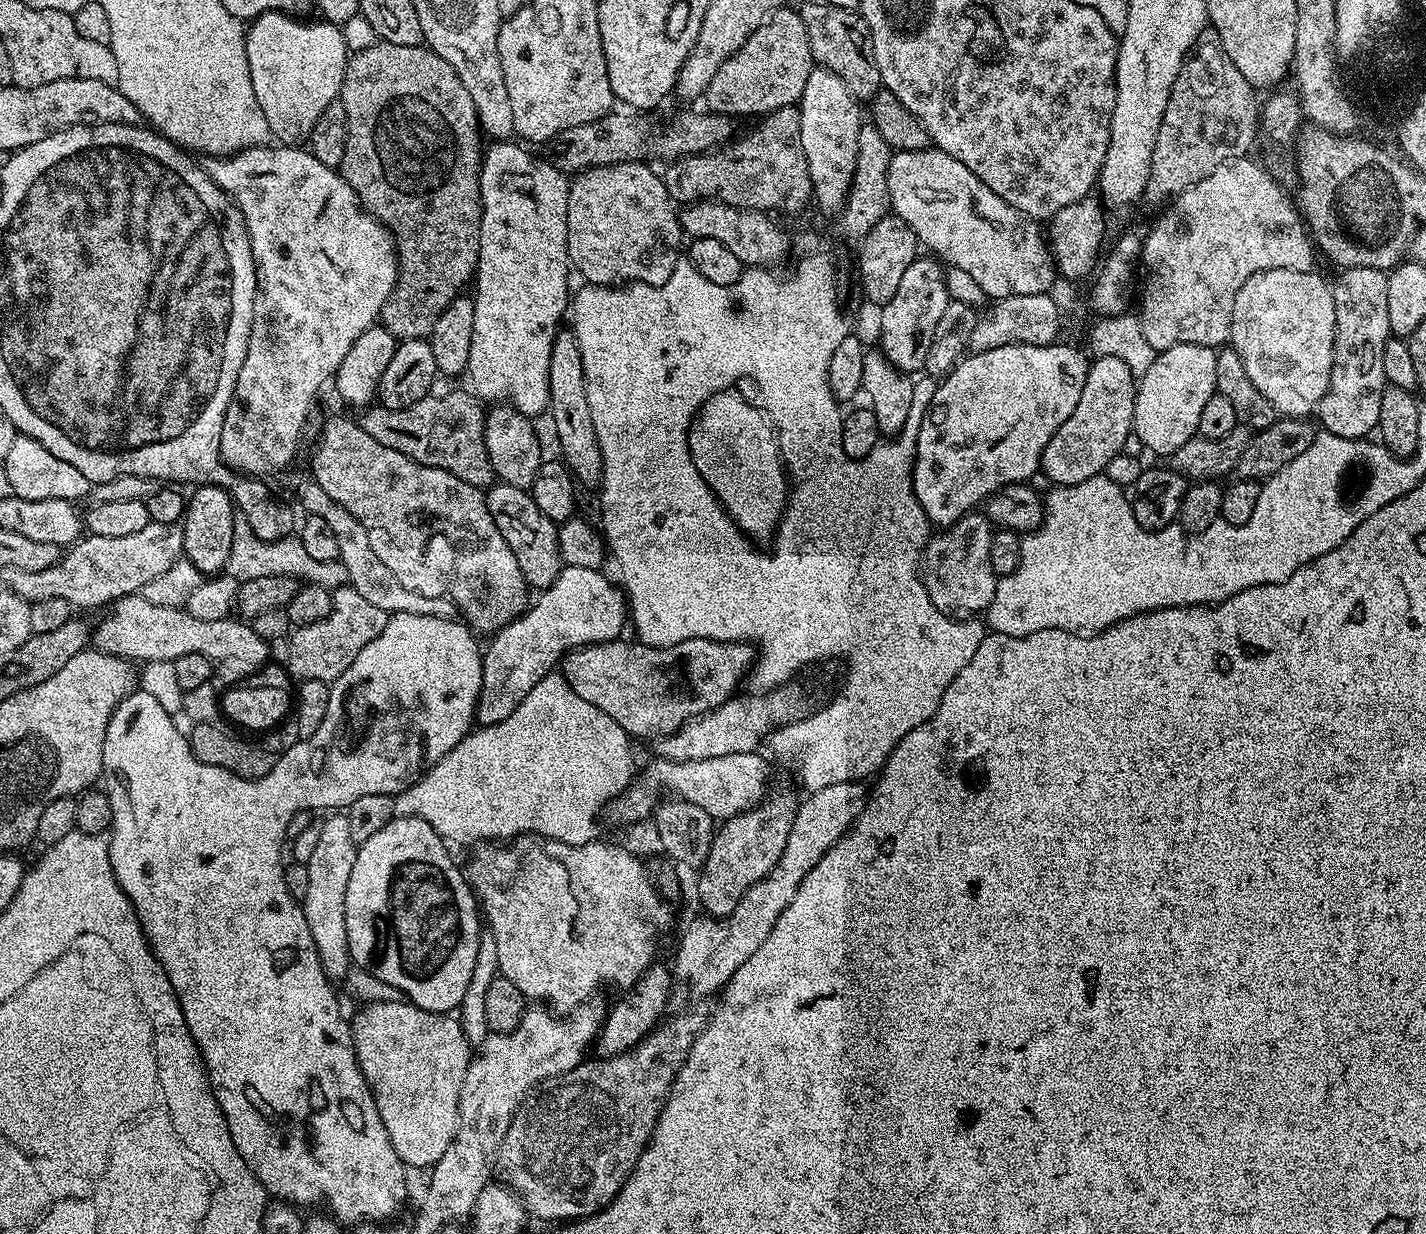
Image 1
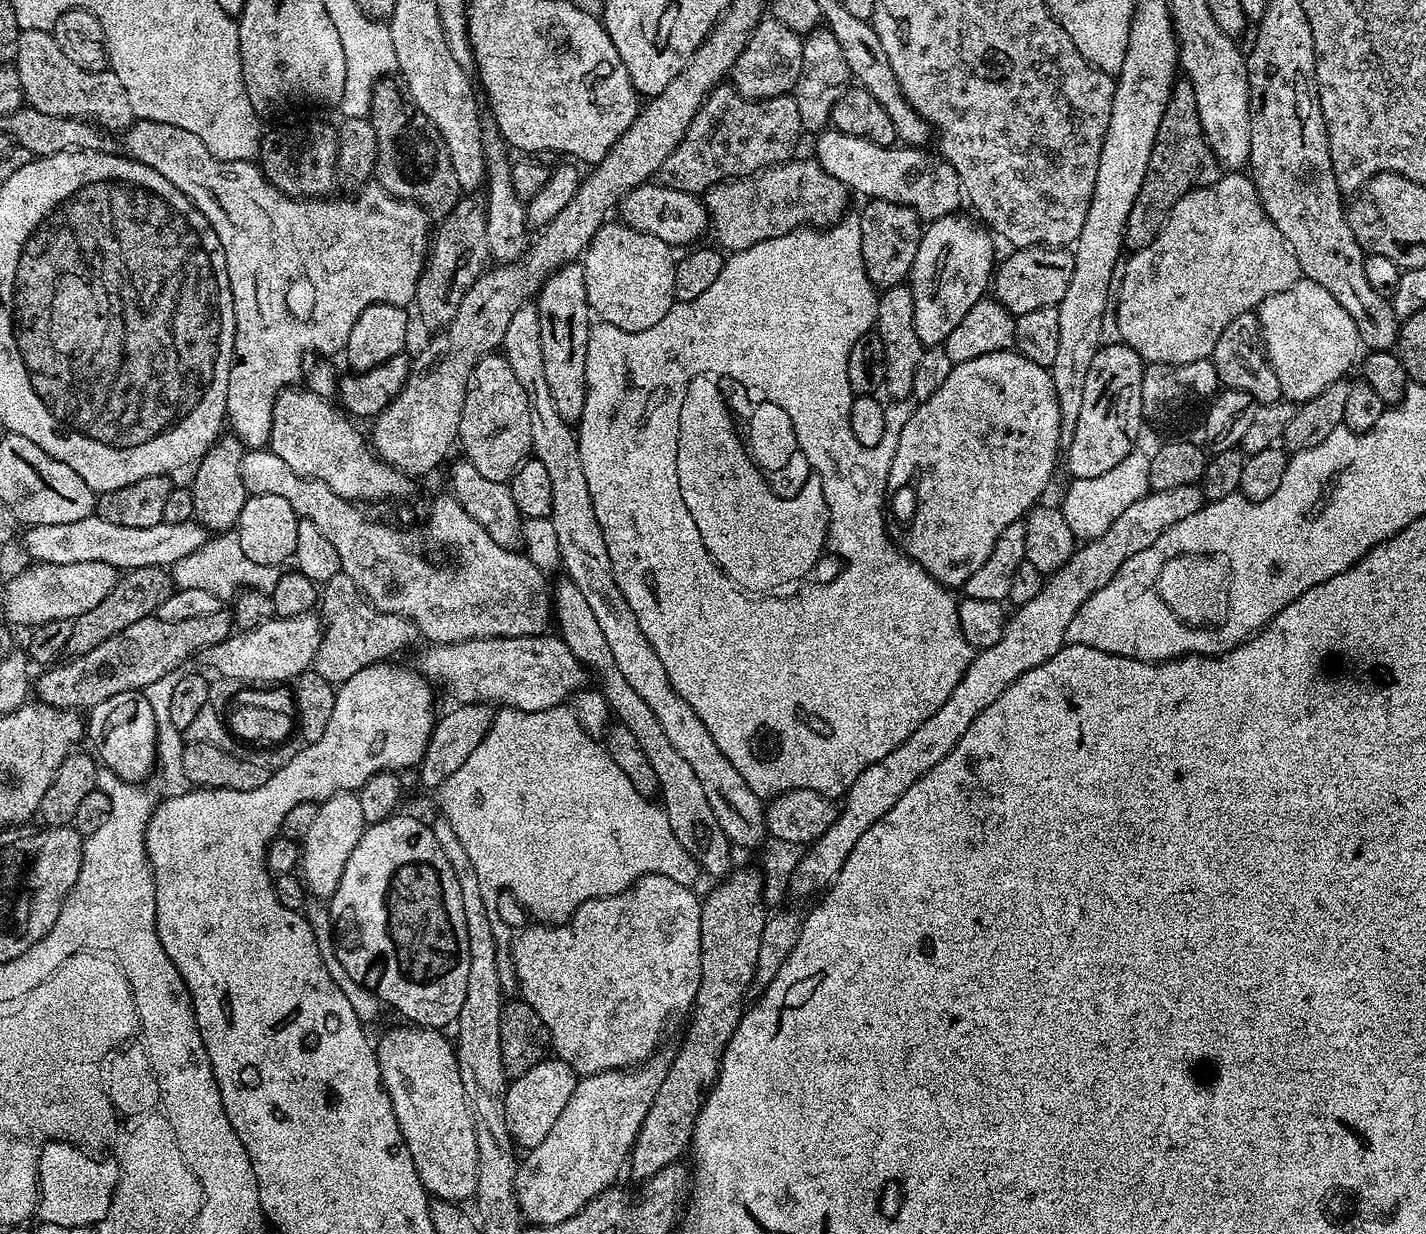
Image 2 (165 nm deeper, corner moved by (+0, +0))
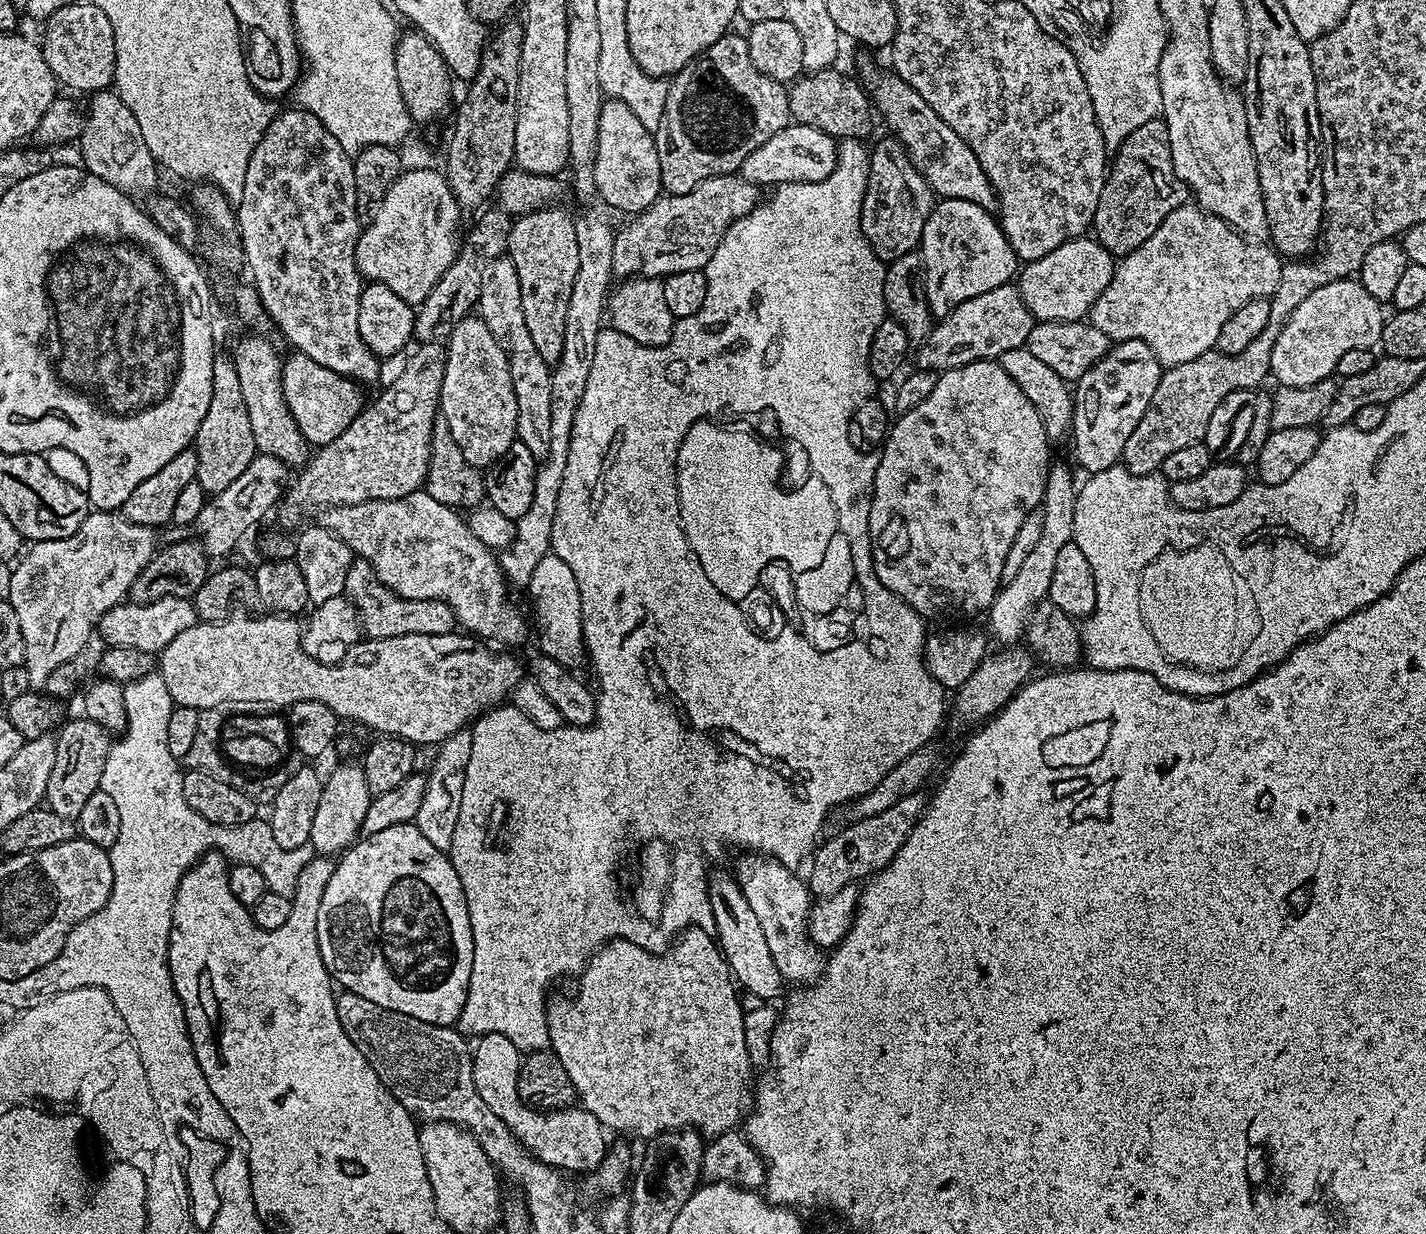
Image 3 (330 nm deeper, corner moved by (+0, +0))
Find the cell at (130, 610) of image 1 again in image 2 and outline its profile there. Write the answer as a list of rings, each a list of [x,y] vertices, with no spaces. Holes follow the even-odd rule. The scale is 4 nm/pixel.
[[[309,614],[298,618],[273,618],[257,628],[233,631],[232,635],[205,648],[202,657],[214,671],[228,680],[241,680],[244,686],[280,686],[312,668],[312,659],[320,649],[322,620]]]

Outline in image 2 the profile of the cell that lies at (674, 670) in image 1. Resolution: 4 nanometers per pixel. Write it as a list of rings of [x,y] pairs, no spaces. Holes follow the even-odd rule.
[[[548,635],[495,636],[457,644],[432,644],[421,654],[418,670],[433,685],[441,684],[457,705],[491,702],[518,711],[550,710],[585,687],[586,668],[559,635]]]

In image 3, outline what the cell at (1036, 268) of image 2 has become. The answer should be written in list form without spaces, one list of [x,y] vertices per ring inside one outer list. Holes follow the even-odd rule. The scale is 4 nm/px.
[[[1009,282],[994,290],[986,290],[986,294],[978,294],[978,298],[962,302],[939,322],[933,323],[932,333],[915,349],[915,367],[942,373],[979,360],[999,361],[1006,350],[1027,345],[1033,323],[1015,283]]]

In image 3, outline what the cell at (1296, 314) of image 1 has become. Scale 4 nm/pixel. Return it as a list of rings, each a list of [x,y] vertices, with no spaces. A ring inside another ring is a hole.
[[[1349,278],[1346,280],[1335,280],[1310,294],[1294,314],[1282,326],[1282,334],[1278,334],[1278,342],[1274,342],[1274,350],[1270,354],[1272,363],[1271,375],[1276,376],[1277,385],[1286,386],[1310,386],[1319,380],[1327,380],[1335,373],[1338,366],[1338,358],[1349,350],[1359,348],[1375,349],[1380,344],[1380,335],[1384,332],[1384,321],[1386,312],[1383,312],[1381,301],[1375,300],[1360,285],[1359,279]]]

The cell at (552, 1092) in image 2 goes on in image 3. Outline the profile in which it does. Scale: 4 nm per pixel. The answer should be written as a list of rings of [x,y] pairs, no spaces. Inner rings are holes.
[[[488,1032],[486,1035],[479,1037],[472,1050],[472,1070],[471,1074],[474,1079],[474,1088],[478,1091],[478,1094],[482,1097],[482,1102],[485,1102],[494,1114],[497,1114],[508,1129],[514,1134],[520,1142],[522,1142],[524,1148],[527,1149],[532,1156],[536,1156],[540,1161],[544,1161],[557,1170],[568,1172],[588,1172],[593,1173],[597,1166],[602,1162],[602,1158],[608,1149],[608,1141],[606,1142],[604,1135],[606,1135],[603,1124],[598,1122],[598,1118],[595,1118],[594,1114],[590,1114],[589,1111],[583,1109],[580,1106],[573,1106],[565,1109],[533,1109],[529,1105],[522,1102],[516,1103],[517,1105],[512,1108],[512,1100],[515,1099],[515,1091],[513,1083],[510,1081],[510,1076],[506,1073],[500,1073],[500,1070],[508,1070],[512,1066],[510,1060],[510,1054],[515,1051],[514,1042],[510,1041],[504,1034],[494,1034]]]

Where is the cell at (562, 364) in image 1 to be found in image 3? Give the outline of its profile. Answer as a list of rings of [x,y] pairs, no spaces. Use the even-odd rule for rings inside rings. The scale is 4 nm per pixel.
[[[545,206],[537,212],[525,212],[512,220],[509,230],[507,259],[518,270],[520,293],[522,294],[522,312],[526,318],[526,330],[530,330],[530,338],[534,338],[534,346],[538,346],[538,354],[550,366],[555,366],[558,358],[562,358],[562,342],[566,334],[566,312],[570,306],[570,292],[574,290],[574,274],[578,274],[578,238],[577,221],[564,208]]]

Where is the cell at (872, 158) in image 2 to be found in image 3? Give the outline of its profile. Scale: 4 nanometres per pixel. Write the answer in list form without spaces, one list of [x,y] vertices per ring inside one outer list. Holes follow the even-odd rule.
[[[790,122],[774,138],[762,142],[754,154],[750,154],[739,170],[739,175],[752,184],[779,186],[782,184],[809,184],[824,180],[836,169],[838,144],[814,126]]]

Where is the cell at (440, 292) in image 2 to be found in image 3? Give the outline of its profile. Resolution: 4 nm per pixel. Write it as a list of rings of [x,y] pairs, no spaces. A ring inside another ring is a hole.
[[[505,19],[484,45],[480,65],[474,79],[467,85],[468,93],[460,104],[452,137],[448,140],[448,161],[442,171],[448,177],[454,198],[461,209],[476,208],[493,199],[504,177],[514,164],[514,126],[518,106],[518,74],[524,26],[519,19]]]

